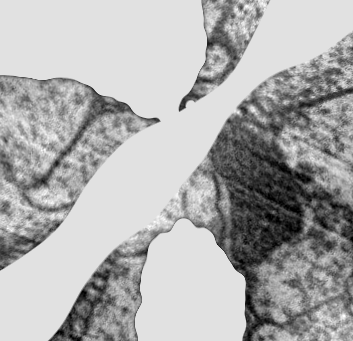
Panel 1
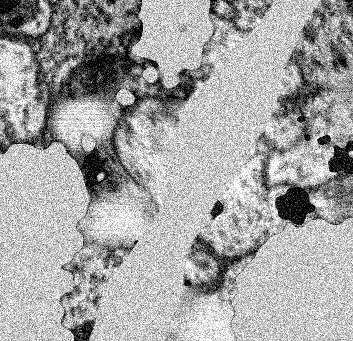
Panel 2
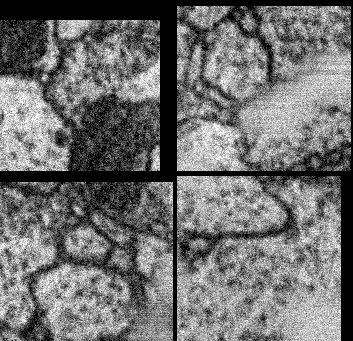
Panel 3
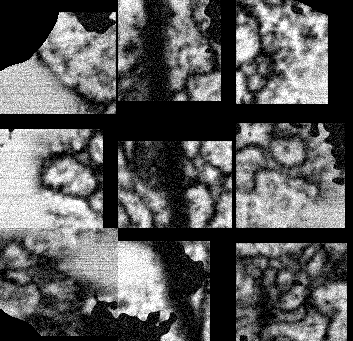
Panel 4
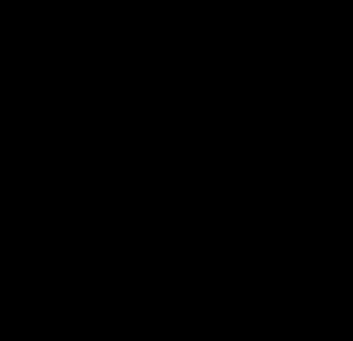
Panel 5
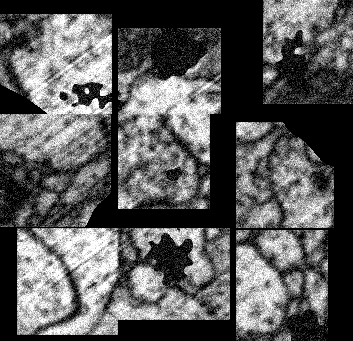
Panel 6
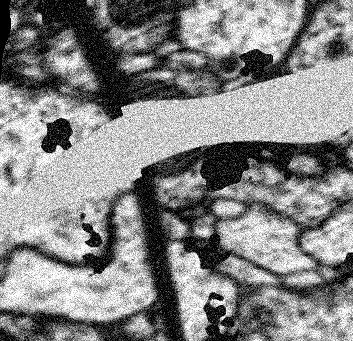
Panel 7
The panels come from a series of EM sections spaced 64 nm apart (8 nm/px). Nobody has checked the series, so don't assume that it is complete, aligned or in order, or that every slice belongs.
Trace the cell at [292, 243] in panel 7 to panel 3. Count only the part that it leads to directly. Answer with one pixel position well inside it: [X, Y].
[238, 64]

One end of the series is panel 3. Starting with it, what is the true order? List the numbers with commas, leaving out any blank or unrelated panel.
3, 1, 2, 6, 4, 7

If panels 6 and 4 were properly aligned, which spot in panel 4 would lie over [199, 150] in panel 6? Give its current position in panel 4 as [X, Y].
[89, 93]

